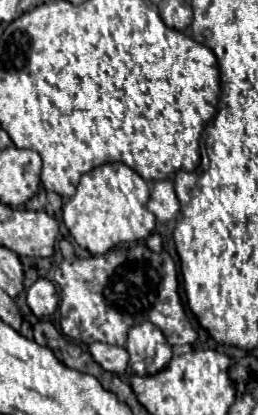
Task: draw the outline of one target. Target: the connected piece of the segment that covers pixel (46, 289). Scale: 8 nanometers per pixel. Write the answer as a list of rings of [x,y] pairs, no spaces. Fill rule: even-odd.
[[[46,278],[36,280],[28,290],[28,306],[34,312],[34,316],[38,316],[38,318],[54,314],[54,310],[58,306],[58,294],[56,294],[54,284]]]

